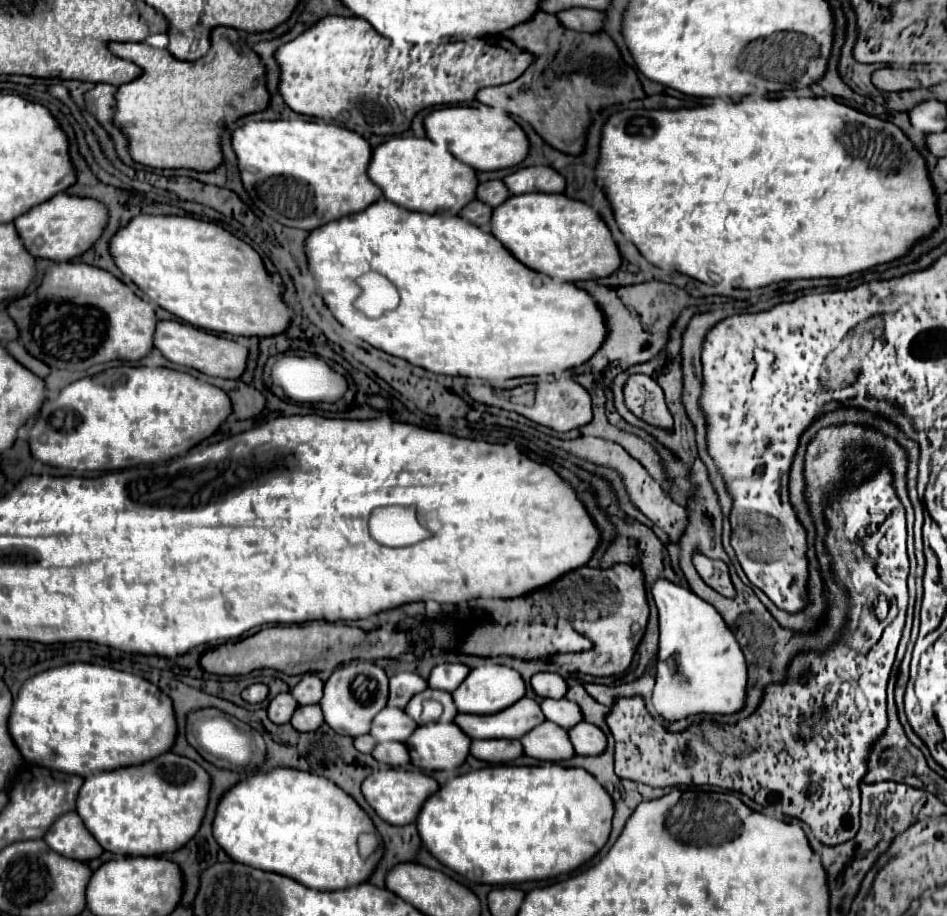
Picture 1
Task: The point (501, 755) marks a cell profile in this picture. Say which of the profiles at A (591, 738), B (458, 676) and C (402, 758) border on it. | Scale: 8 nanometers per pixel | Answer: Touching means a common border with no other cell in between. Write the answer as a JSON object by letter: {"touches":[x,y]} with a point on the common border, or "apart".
{"A":"apart","B":"apart","C":"apart"}

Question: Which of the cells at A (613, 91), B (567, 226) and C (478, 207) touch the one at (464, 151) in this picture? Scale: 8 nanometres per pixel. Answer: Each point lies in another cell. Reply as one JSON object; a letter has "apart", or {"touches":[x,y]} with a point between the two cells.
{"A":{"touches":[496,109]},"B":"apart","C":"apart"}

